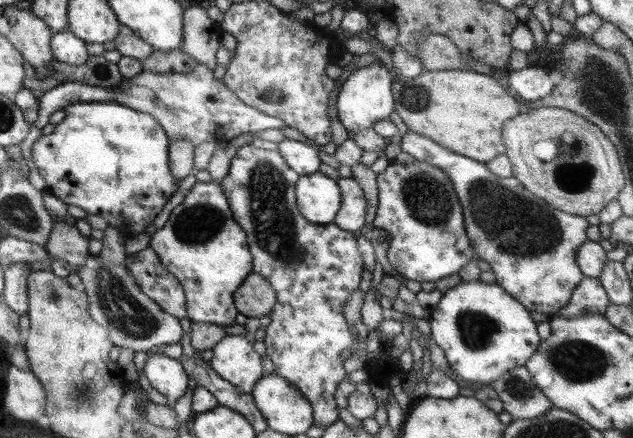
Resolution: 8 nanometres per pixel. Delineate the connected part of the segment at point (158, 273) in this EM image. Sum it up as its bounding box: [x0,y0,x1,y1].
[123,245,187,320]

